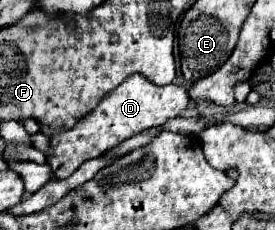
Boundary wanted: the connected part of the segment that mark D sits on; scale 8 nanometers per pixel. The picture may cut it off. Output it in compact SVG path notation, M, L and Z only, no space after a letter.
M140 73L126 77L114 91L106 93L100 99L100 103L96 105L96 109L92 109L88 115L84 115L72 129L52 137L52 149L48 155L48 163L50 163L56 179L64 179L64 177L72 175L74 169L78 169L78 165L82 165L86 159L100 157L106 149L116 147L124 139L140 133L144 129L158 127L164 121L182 115L188 101L190 101L190 97L182 85L170 83L170 85L160 87L160 85L154 85L152 81L148 81Z

